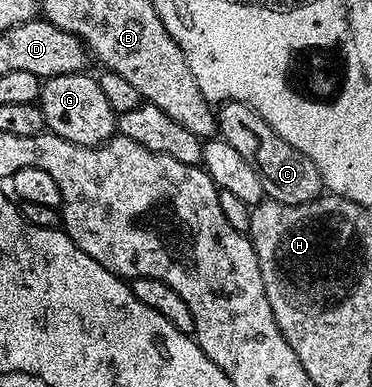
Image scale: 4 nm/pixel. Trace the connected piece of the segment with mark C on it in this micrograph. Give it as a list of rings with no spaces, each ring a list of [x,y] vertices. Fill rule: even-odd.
[[[222,102],[216,107],[217,132],[224,142],[231,144],[247,164],[251,164],[259,172],[259,180],[263,180],[266,199],[283,204],[307,204],[311,200],[322,197],[323,183],[319,168],[311,164],[311,160],[299,148],[291,148],[263,116],[259,116],[242,102]]]

